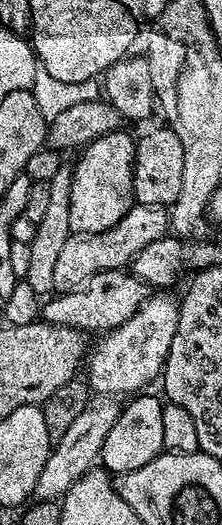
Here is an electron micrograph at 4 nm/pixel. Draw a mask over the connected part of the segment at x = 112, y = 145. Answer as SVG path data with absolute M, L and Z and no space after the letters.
M126 130L109 132L81 149L78 165L73 165L74 181L70 199L70 226L75 233L96 234L116 226L135 203L134 145L135 137Z

